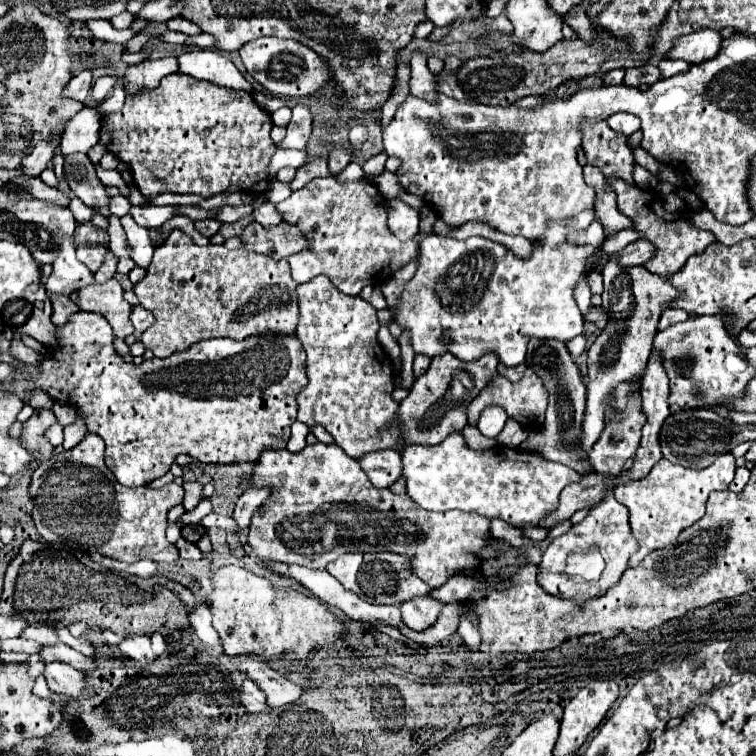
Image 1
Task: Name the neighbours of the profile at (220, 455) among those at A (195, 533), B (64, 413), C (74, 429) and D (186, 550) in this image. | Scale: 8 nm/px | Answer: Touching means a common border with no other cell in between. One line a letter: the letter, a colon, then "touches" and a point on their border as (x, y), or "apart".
A: apart
B: touches (65, 403)
C: touches (85, 417)
D: apart

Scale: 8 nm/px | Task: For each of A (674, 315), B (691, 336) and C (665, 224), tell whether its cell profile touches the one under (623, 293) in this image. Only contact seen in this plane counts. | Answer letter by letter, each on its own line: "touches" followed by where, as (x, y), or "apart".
A: touches (659, 318)
B: touches (652, 341)
C: touches (653, 272)

